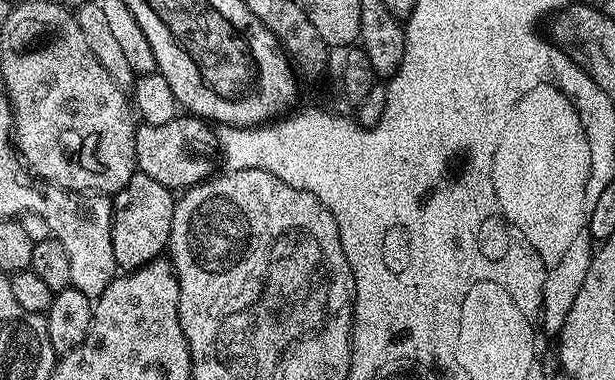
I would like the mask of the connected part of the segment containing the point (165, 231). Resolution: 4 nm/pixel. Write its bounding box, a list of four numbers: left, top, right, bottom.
[111,171,175,270]

